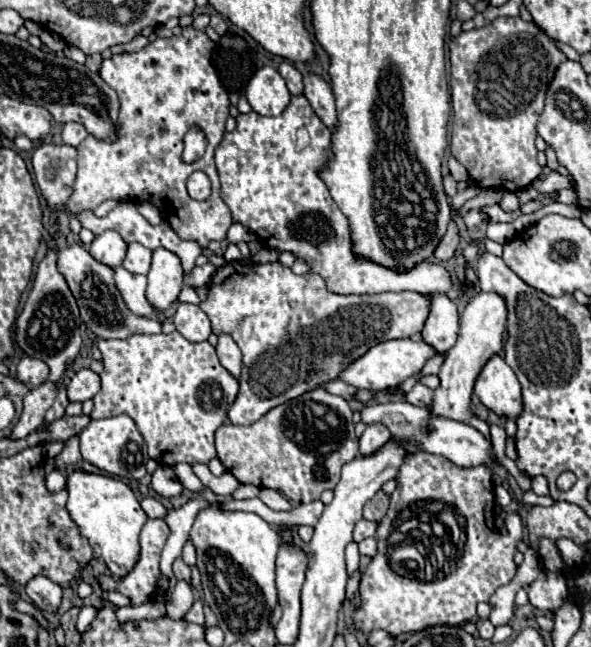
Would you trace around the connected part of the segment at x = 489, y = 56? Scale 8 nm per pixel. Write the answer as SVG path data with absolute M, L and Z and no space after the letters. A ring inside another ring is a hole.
M498 17L482 29L462 31L450 41L450 63L452 63L452 141L450 153L460 161L470 179L478 187L518 191L528 187L540 173L542 167L536 161L536 123L544 109L546 89L556 73L556 67L566 61L566 55L552 43L552 39L536 25L526 23L520 17Z

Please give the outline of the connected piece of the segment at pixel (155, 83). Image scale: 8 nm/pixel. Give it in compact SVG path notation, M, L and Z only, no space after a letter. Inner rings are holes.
M184 27L180 37L156 39L138 53L104 59L100 77L120 99L120 137L114 143L104 143L88 135L78 145L78 175L72 185L72 197L68 199L70 213L96 209L102 201L130 195L136 203L150 201L156 205L182 239L198 241L202 247L208 247L210 241L226 239L232 215L220 197L214 149L224 137L230 101L210 63L212 49L214 43L204 31ZM194 125L204 129L208 147L200 161L184 165L182 139ZM194 171L204 171L212 181L212 195L204 201L192 199L186 191L186 179Z

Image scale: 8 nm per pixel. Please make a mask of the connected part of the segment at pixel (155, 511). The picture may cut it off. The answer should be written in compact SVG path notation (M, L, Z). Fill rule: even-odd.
M144 497L142 503L140 503L140 507L142 507L142 511L146 513L146 517L150 517L150 519L154 519L154 517L162 519L164 513L166 513L166 507L164 507L160 501L152 499L152 497Z

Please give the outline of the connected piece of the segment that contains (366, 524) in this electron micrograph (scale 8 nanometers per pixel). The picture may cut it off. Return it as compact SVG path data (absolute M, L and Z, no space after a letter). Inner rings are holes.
M360 519L358 523L356 523L356 529L354 529L354 541L362 541L362 539L366 539L366 537L372 537L374 533L376 533L376 529L378 529L378 523L376 521L368 521L368 519Z

